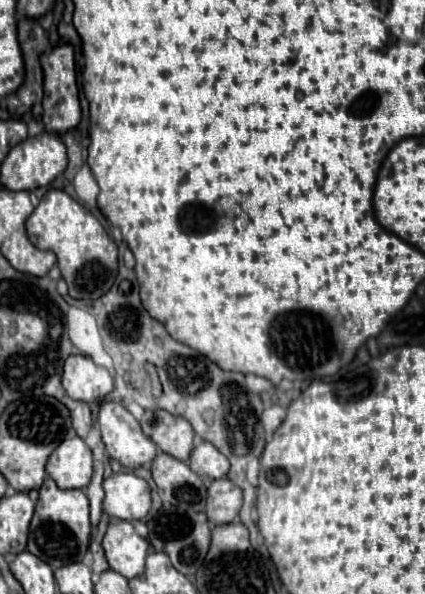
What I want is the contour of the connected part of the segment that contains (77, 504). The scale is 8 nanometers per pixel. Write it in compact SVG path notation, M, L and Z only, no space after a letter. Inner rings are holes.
M45 477L29 527L27 551L49 563L53 569L59 569L63 565L83 561L89 549L89 535L91 523L87 495L81 489L59 489L51 477Z

